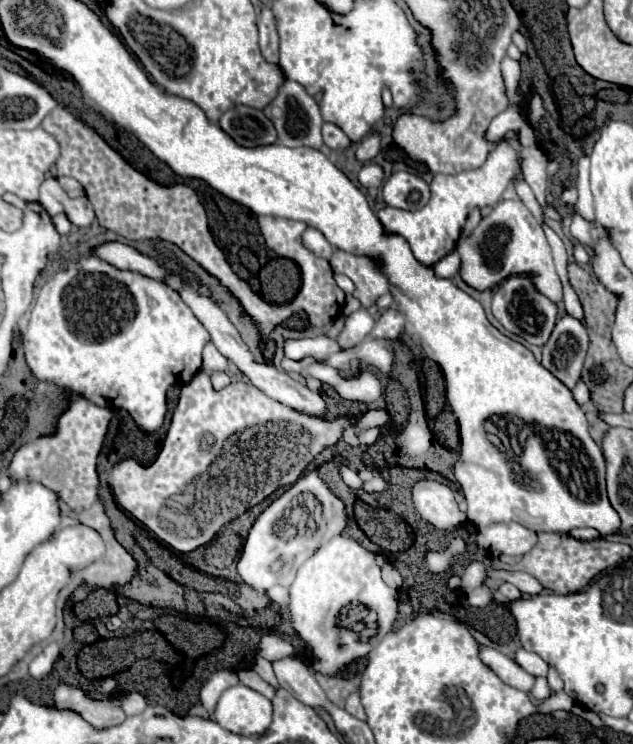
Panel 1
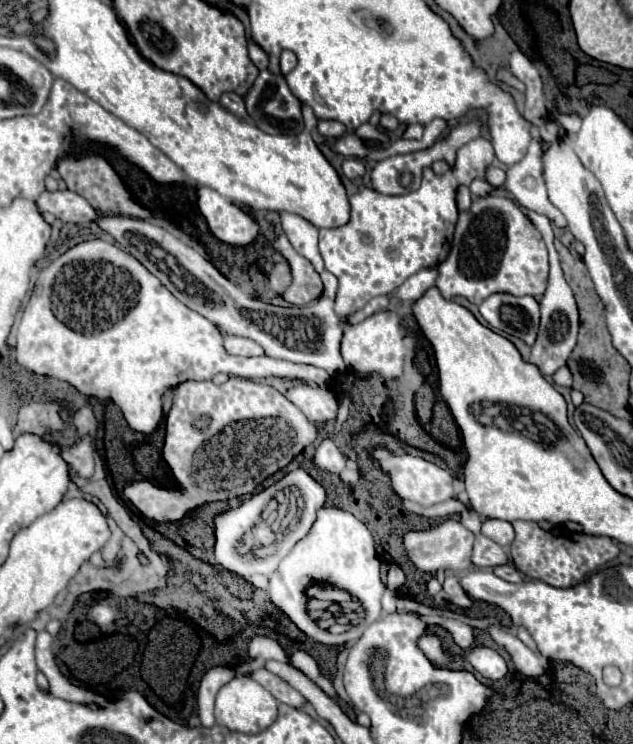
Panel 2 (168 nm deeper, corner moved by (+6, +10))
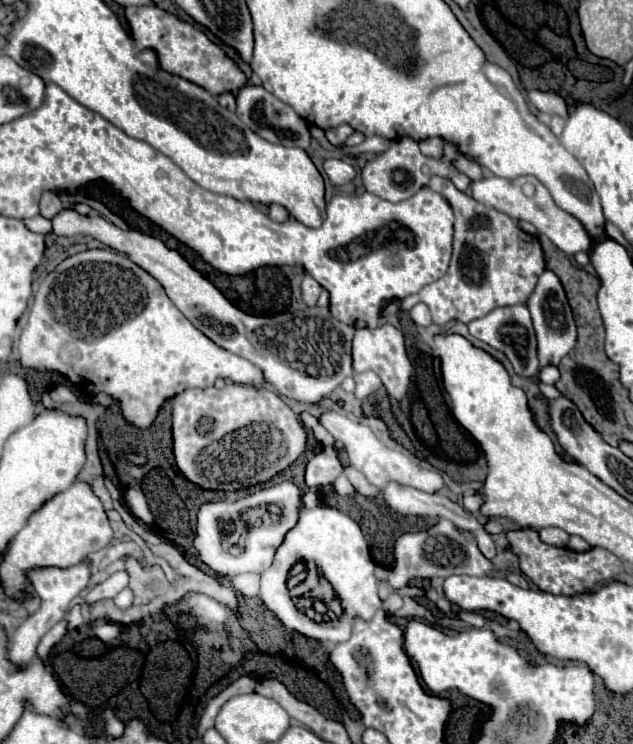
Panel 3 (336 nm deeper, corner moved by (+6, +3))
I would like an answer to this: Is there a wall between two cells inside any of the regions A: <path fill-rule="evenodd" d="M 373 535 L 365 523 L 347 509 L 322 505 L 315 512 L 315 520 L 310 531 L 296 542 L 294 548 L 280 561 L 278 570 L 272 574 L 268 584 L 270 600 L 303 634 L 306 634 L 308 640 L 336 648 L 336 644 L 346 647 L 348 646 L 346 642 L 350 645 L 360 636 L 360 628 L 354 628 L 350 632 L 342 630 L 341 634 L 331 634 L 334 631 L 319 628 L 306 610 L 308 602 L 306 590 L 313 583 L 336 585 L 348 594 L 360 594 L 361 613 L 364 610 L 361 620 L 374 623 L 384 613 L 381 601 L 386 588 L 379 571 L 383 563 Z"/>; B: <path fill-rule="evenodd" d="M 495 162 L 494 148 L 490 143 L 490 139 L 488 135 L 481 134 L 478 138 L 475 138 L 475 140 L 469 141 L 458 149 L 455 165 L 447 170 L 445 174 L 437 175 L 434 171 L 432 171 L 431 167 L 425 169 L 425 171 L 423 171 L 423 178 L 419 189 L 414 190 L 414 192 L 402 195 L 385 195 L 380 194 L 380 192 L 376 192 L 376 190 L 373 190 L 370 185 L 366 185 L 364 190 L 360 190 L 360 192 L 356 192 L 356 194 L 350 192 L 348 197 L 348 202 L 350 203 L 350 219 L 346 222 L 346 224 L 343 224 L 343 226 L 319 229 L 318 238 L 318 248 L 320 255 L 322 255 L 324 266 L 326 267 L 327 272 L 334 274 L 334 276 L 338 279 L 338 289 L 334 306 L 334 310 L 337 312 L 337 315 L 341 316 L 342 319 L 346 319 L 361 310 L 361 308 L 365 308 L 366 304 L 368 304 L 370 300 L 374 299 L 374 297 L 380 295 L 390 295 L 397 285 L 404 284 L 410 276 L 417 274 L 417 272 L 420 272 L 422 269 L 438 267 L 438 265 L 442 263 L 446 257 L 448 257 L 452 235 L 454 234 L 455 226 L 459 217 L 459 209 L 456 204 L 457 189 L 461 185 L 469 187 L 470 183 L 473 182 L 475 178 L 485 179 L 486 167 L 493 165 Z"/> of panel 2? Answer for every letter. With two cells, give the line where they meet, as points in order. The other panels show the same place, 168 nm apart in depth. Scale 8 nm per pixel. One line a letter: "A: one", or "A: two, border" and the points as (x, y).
A: one
B: one

